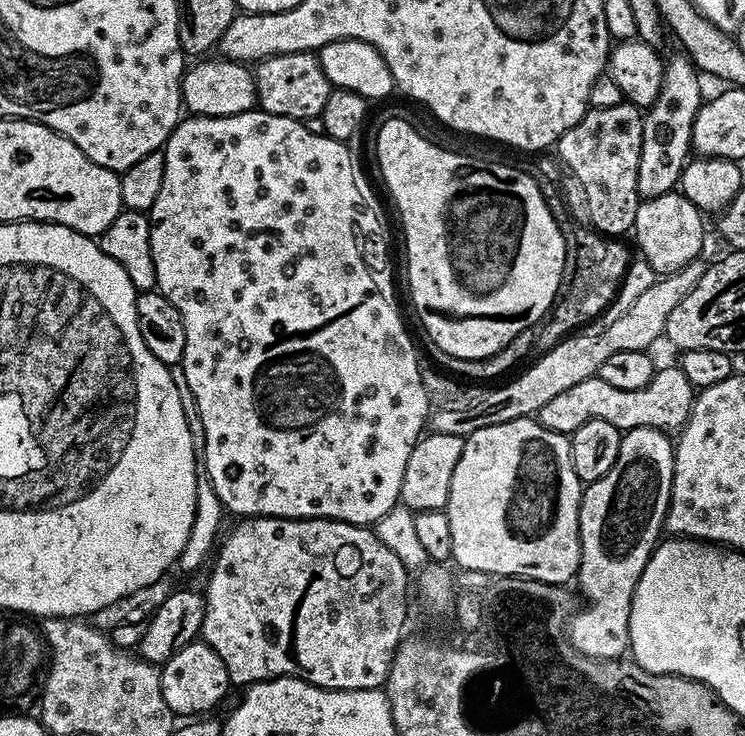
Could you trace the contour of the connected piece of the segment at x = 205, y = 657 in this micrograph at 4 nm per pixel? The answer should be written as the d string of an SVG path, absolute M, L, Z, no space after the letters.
M193 642L182 646L182 650L175 652L160 668L160 685L162 698L166 698L166 706L180 718L200 718L211 708L216 708L224 700L224 695L230 689L228 667L222 658L203 642Z

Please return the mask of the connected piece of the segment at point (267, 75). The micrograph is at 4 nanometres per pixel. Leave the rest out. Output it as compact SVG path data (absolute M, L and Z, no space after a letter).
M310 52L268 56L255 65L256 102L261 112L269 112L282 118L294 118L301 122L315 121L330 98L332 84L322 74L319 55Z

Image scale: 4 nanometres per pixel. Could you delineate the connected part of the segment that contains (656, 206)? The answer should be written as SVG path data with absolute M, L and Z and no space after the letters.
M673 190L662 194L660 197L652 197L649 200L641 199L638 210L636 211L636 222L634 227L634 237L636 244L640 247L639 255L648 261L648 264L658 274L676 272L686 262L697 259L701 255L700 251L704 248L704 220L699 208L694 206L685 198L683 192Z

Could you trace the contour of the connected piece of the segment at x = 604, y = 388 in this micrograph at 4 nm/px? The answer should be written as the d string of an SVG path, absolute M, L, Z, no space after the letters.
M679 366L661 367L652 380L638 390L618 390L618 386L602 382L597 374L550 398L550 402L536 412L534 419L546 426L546 430L565 434L578 430L578 426L586 426L586 422L591 420L610 422L621 433L634 430L635 427L653 427L667 434L676 434L688 421L693 399L694 387Z

